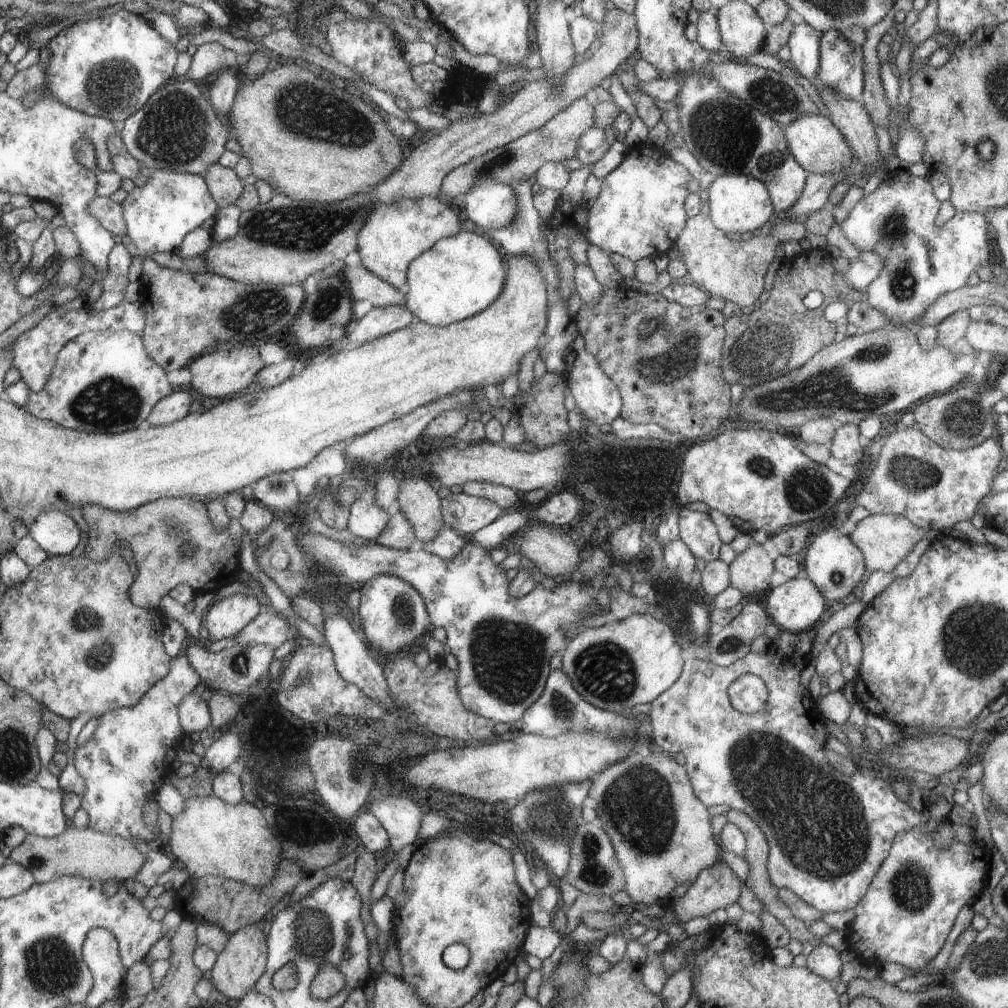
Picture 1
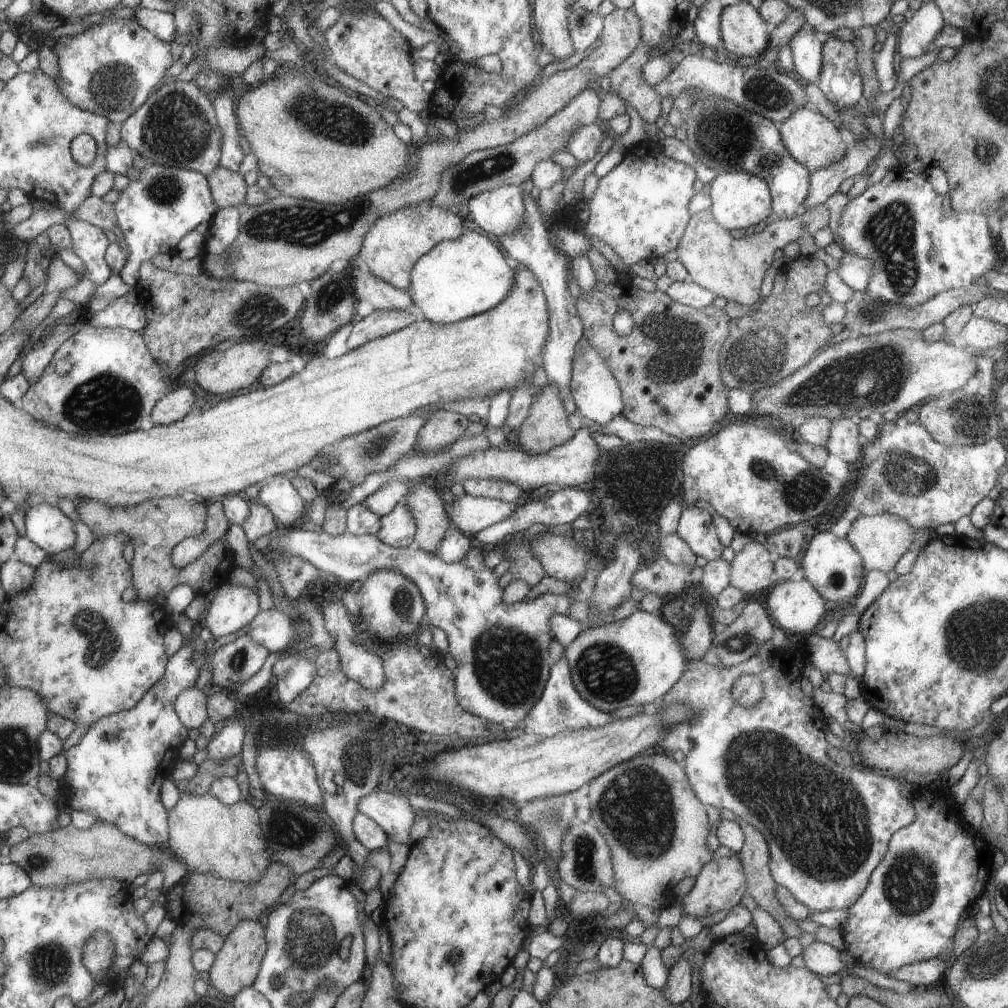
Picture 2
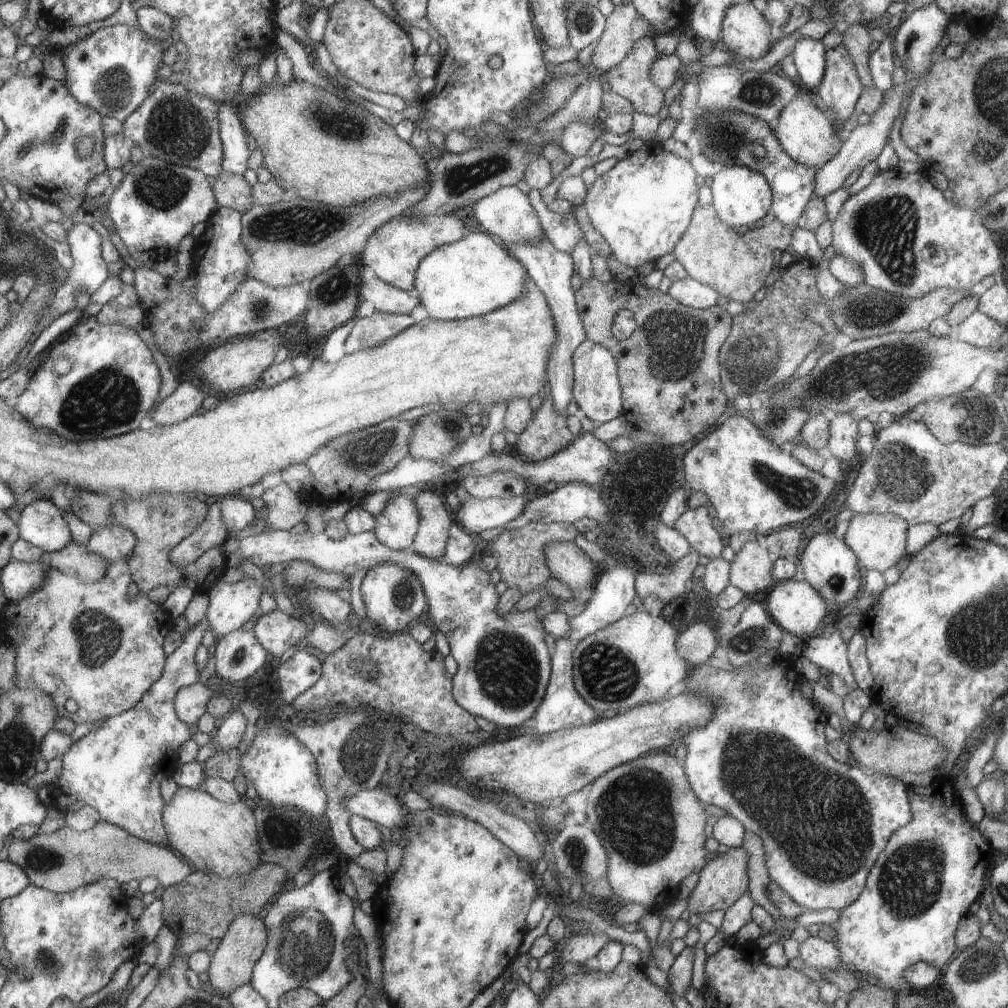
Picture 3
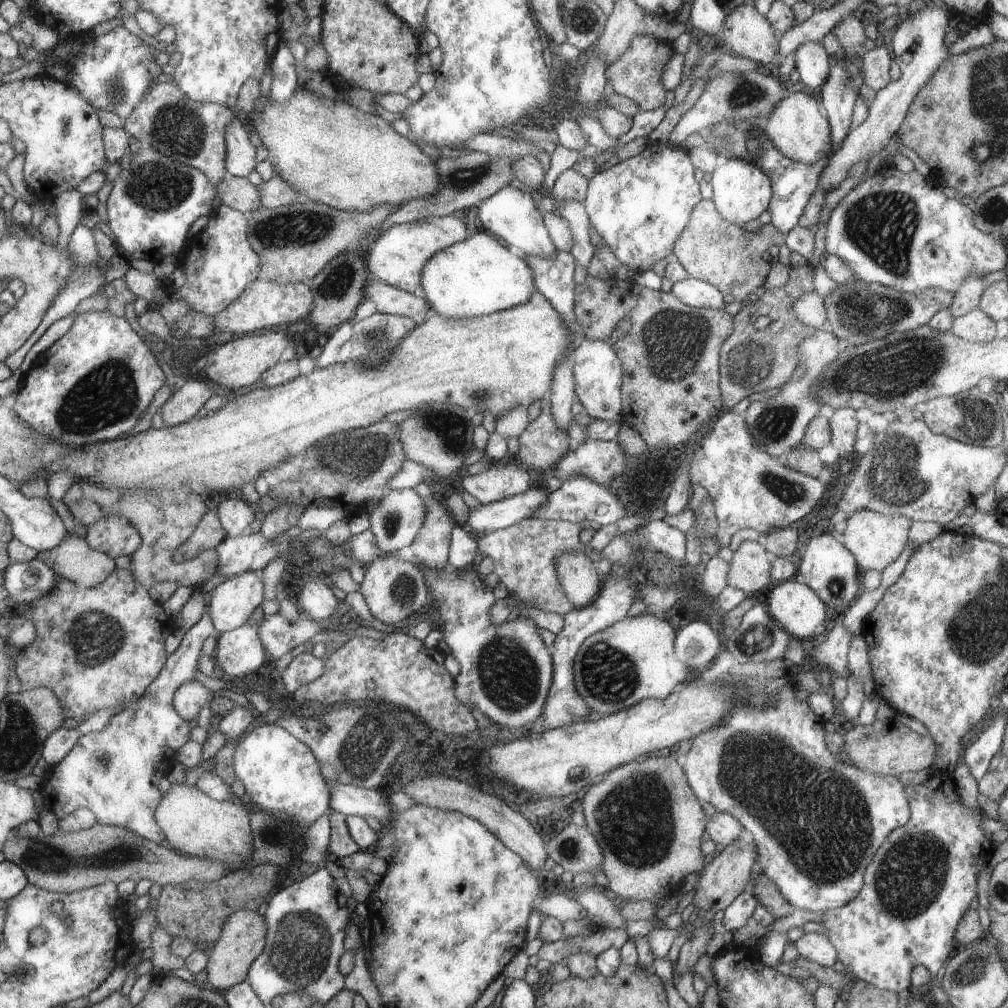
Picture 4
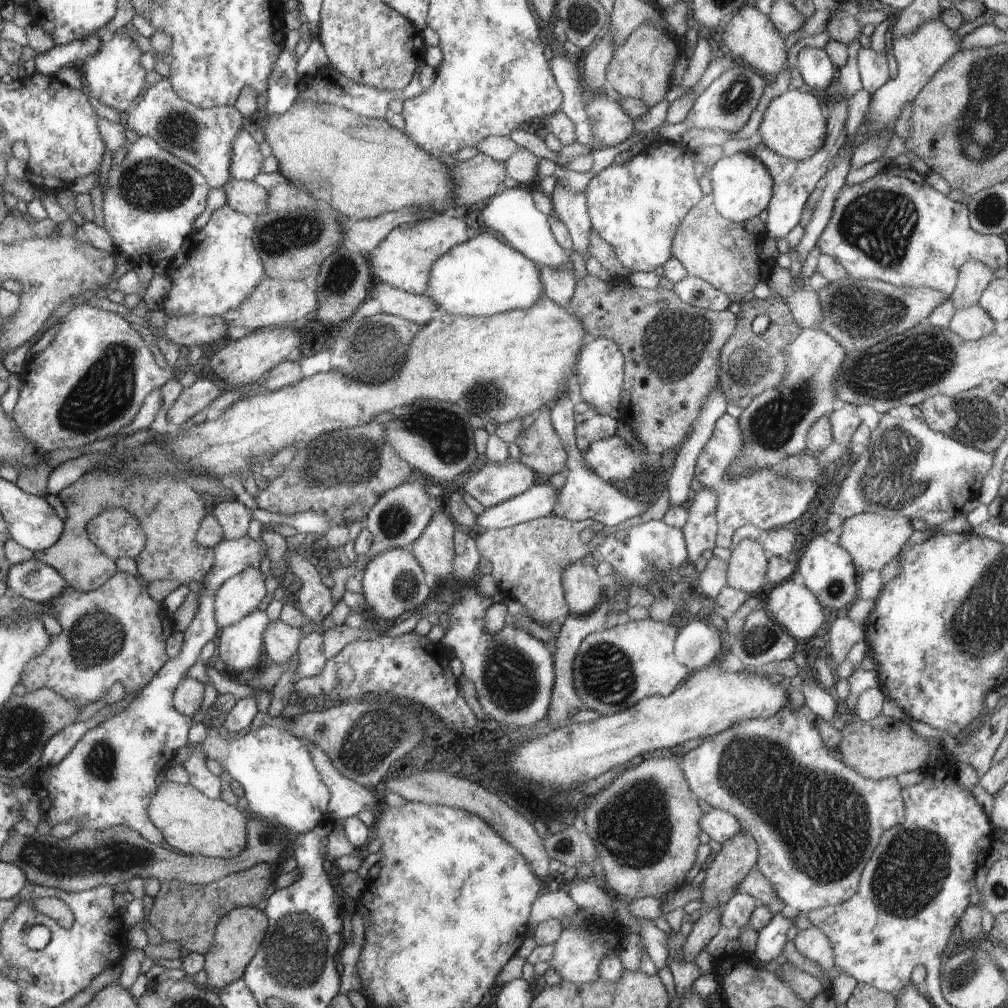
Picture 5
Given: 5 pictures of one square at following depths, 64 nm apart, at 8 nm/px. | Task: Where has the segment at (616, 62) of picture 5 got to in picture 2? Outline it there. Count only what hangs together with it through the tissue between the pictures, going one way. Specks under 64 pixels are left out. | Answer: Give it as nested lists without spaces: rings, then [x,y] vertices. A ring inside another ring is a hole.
[[[641,40],[636,50],[608,78],[610,88],[634,106],[643,122],[654,124],[661,113],[662,97],[641,77],[641,68],[650,58],[651,49]]]

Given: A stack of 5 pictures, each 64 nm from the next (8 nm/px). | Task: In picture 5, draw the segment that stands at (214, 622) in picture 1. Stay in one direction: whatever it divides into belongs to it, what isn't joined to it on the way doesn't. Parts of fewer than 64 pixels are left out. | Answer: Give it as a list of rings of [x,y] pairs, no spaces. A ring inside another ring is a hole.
[[[248,567],[222,583],[217,590],[215,614],[219,628],[235,625],[260,606],[266,596],[264,576]]]

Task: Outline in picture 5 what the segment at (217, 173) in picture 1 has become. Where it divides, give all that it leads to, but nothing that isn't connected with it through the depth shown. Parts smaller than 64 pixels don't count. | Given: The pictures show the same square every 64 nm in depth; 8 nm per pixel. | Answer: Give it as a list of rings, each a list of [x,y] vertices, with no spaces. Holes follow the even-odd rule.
[[[230,178],[224,187],[227,205],[248,216],[268,211],[267,190],[254,181]]]

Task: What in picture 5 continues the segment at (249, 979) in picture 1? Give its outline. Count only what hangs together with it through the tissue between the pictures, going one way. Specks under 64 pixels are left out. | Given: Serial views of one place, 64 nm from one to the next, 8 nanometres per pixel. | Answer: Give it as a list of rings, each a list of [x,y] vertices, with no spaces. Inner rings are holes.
[[[237,907],[219,920],[210,950],[205,954],[203,970],[210,986],[222,990],[225,986],[243,978],[245,968],[257,955],[268,934],[269,917],[265,911],[251,907]]]

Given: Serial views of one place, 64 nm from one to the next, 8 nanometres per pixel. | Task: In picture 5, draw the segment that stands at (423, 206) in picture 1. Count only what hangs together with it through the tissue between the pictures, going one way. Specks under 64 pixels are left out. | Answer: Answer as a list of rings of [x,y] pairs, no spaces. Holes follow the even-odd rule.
[[[445,212],[427,219],[393,228],[377,246],[378,252],[368,257],[372,276],[382,283],[415,294],[427,294],[430,286],[429,276],[432,266],[445,252],[468,240],[468,226],[464,220],[448,216]]]

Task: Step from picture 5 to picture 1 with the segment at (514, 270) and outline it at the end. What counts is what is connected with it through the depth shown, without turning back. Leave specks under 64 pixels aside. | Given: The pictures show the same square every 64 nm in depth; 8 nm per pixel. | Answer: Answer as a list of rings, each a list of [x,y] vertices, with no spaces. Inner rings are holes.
[[[458,232],[456,236],[441,239],[410,264],[408,282],[404,289],[405,308],[413,312],[416,320],[438,327],[449,326],[485,311],[505,292],[505,286],[506,270],[496,246],[486,236],[474,232]]]

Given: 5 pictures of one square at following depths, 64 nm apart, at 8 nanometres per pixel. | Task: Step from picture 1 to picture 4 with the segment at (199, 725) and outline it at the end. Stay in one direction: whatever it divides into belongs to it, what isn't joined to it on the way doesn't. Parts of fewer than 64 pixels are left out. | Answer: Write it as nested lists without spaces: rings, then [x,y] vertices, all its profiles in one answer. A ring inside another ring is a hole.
[[[199,681],[184,683],[173,696],[174,708],[186,720],[195,722],[200,710],[214,698],[216,694]]]

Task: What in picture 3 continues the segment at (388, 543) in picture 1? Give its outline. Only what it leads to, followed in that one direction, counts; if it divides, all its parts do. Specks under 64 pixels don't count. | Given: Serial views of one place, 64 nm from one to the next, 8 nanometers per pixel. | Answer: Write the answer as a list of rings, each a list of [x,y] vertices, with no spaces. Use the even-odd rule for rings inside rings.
[[[395,494],[384,512],[375,516],[377,525],[373,532],[391,549],[408,550],[416,538],[421,518],[413,498]]]

